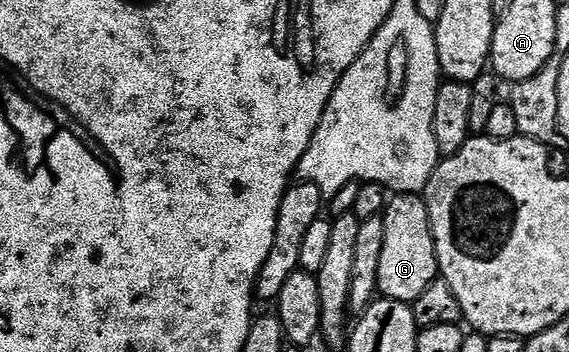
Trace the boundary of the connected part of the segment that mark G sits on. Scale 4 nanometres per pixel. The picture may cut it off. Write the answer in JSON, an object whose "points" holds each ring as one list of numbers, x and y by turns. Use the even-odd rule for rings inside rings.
{"points":[[397,193,386,202,383,212,383,241,377,252,377,291,386,299,412,305,439,277,437,250,429,224,429,210,424,198,417,193]]}

